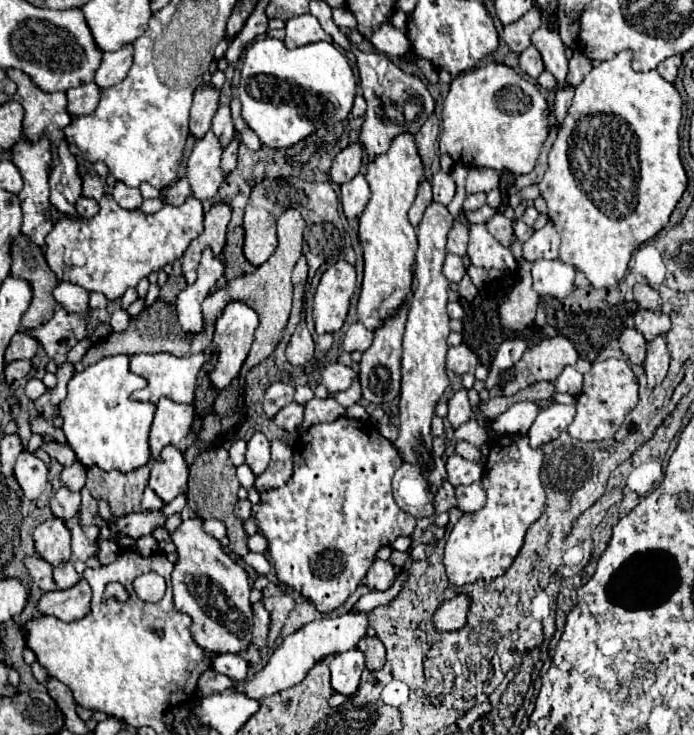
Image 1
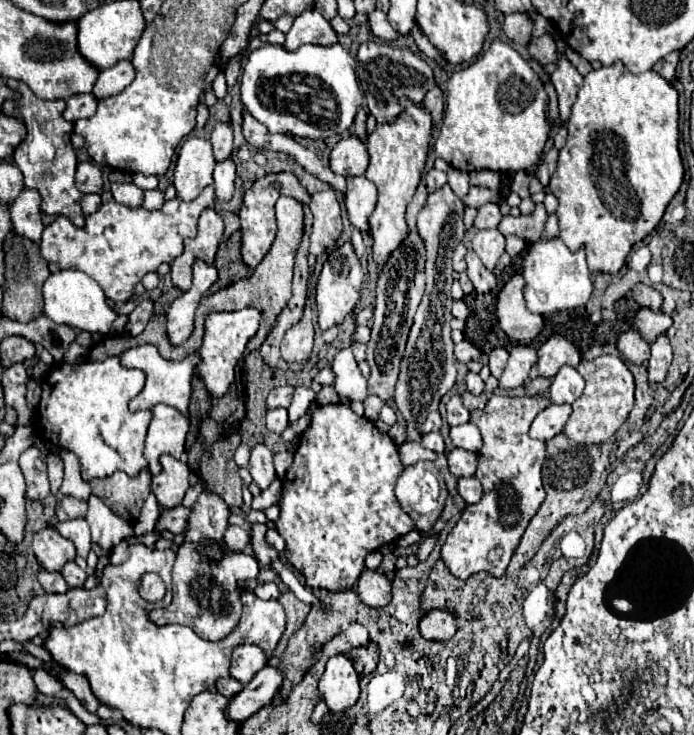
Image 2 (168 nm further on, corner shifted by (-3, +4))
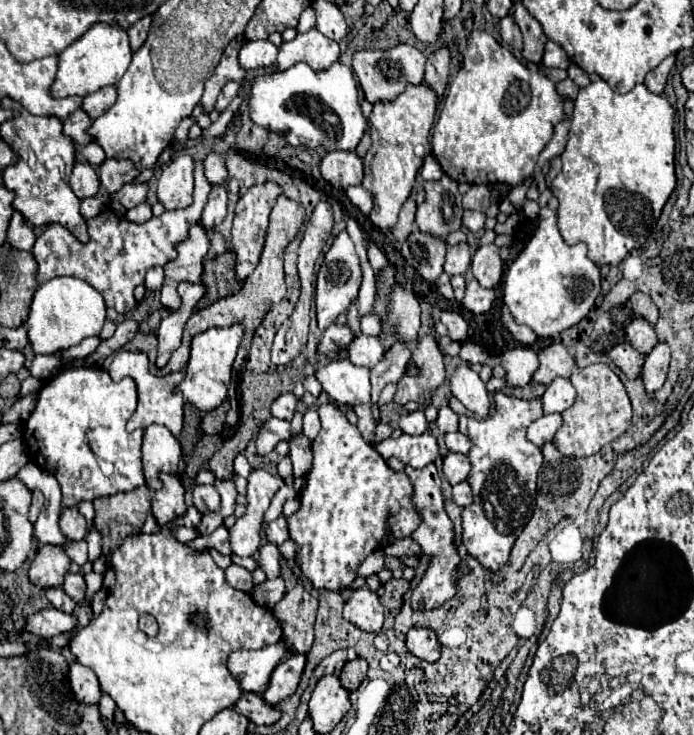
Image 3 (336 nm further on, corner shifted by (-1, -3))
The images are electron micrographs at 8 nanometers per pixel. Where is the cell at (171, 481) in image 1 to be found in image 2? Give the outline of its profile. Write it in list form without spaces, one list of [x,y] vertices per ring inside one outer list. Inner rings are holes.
[[[163,454],[161,456],[161,474],[153,476],[151,490],[157,496],[161,508],[175,508],[181,504],[185,492],[189,490],[189,468],[185,462]]]

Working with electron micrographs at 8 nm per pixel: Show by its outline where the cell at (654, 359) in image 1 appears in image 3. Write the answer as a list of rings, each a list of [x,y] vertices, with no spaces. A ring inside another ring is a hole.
[[[657,343],[653,347],[653,351],[645,355],[641,379],[645,383],[647,393],[653,393],[663,387],[663,383],[667,379],[667,369],[669,369],[669,357],[671,357],[671,351],[669,351],[667,343]]]

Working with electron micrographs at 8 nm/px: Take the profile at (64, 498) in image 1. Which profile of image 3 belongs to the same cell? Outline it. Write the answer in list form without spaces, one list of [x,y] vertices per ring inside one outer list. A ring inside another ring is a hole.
[[[69,507],[61,513],[61,519],[59,519],[59,525],[61,525],[61,531],[73,539],[73,541],[81,541],[85,535],[87,535],[87,525],[85,525],[85,517],[77,511],[77,507]]]

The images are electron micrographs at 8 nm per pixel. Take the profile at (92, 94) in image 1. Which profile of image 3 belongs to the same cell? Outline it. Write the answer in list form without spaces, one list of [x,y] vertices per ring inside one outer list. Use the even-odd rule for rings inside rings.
[[[77,109],[63,121],[63,133],[69,135],[77,145],[87,145],[93,141],[93,137],[87,135],[89,127],[91,127],[91,119],[83,109]]]

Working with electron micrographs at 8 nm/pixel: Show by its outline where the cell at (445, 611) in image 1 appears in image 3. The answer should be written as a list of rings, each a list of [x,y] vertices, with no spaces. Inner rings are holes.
[[[413,627],[407,635],[405,635],[405,645],[407,651],[427,663],[435,663],[439,659],[439,643],[437,643],[437,635],[433,631],[427,629],[419,629]]]

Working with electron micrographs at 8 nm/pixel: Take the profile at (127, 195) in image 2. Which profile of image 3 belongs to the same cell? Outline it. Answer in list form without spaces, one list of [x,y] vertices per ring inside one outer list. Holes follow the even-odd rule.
[[[127,183],[123,185],[117,193],[115,193],[115,199],[125,207],[125,209],[133,209],[135,205],[143,203],[145,201],[145,195],[147,195],[147,183]]]

